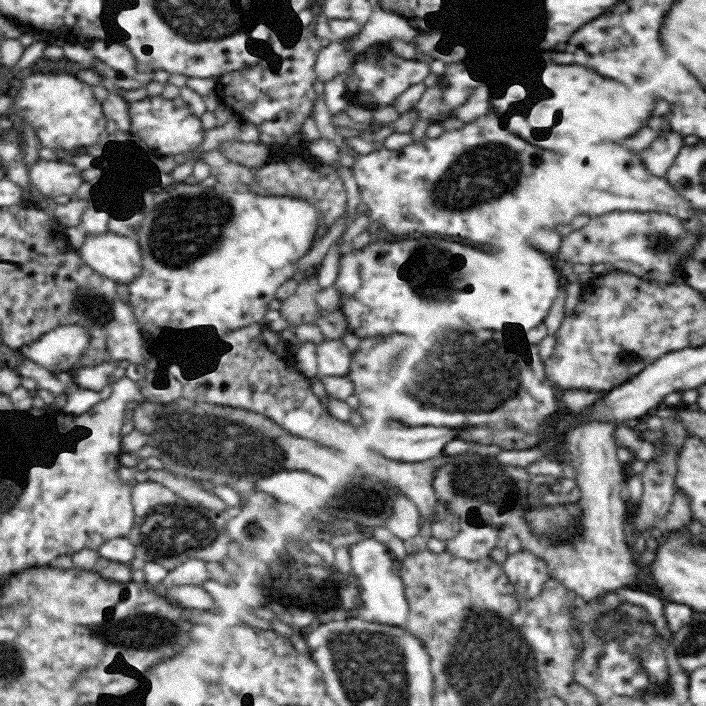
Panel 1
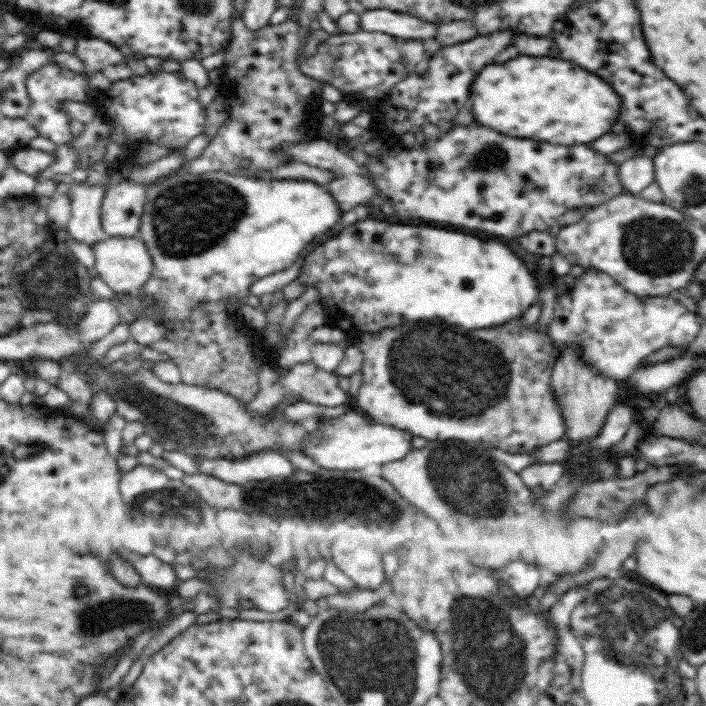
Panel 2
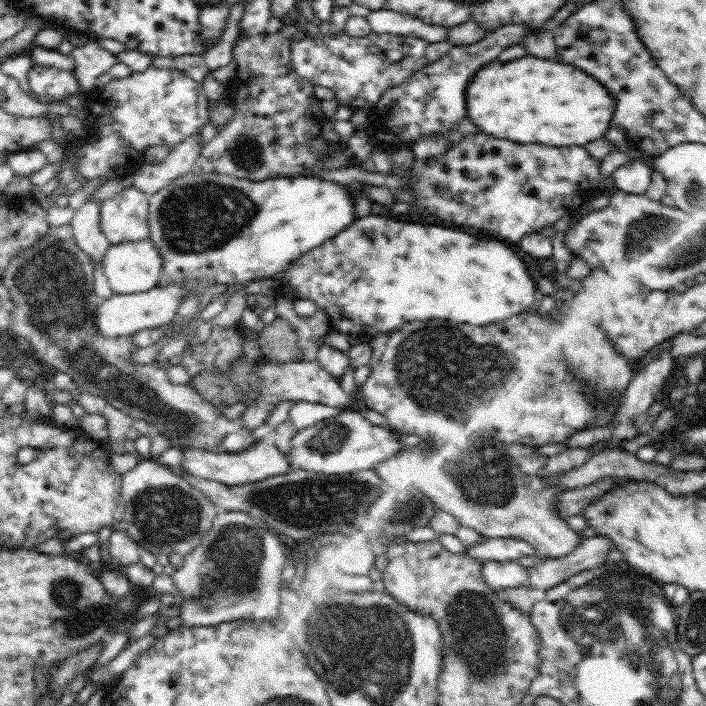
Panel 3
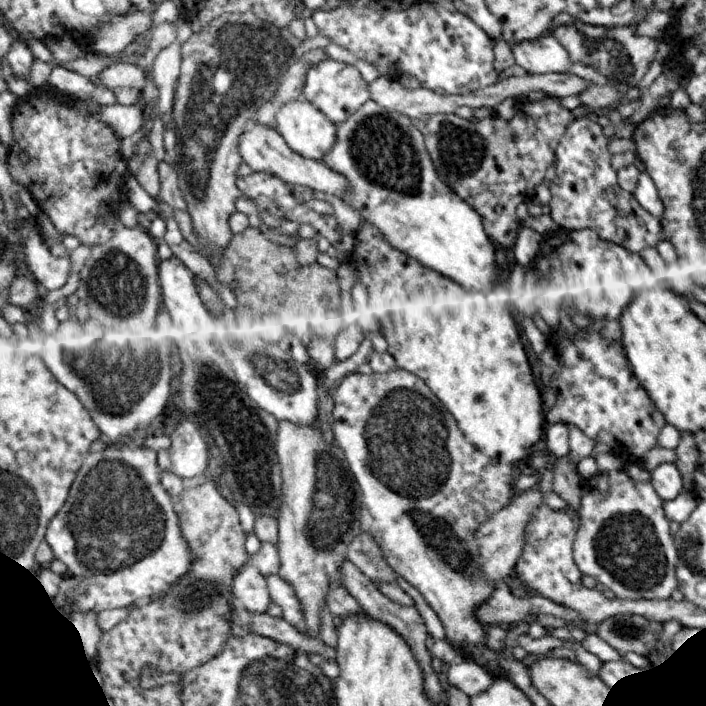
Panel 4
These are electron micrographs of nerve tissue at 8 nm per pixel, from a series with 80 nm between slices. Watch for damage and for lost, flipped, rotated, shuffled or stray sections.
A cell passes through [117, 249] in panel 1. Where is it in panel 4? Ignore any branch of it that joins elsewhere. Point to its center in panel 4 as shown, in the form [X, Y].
[304, 129]

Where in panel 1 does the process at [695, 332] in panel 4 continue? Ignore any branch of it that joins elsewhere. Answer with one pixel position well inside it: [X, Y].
[569, 109]

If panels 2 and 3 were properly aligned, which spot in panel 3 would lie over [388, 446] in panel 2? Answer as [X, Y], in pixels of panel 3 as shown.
[392, 450]

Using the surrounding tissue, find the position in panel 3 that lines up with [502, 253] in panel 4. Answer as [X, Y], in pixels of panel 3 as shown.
[352, 172]

